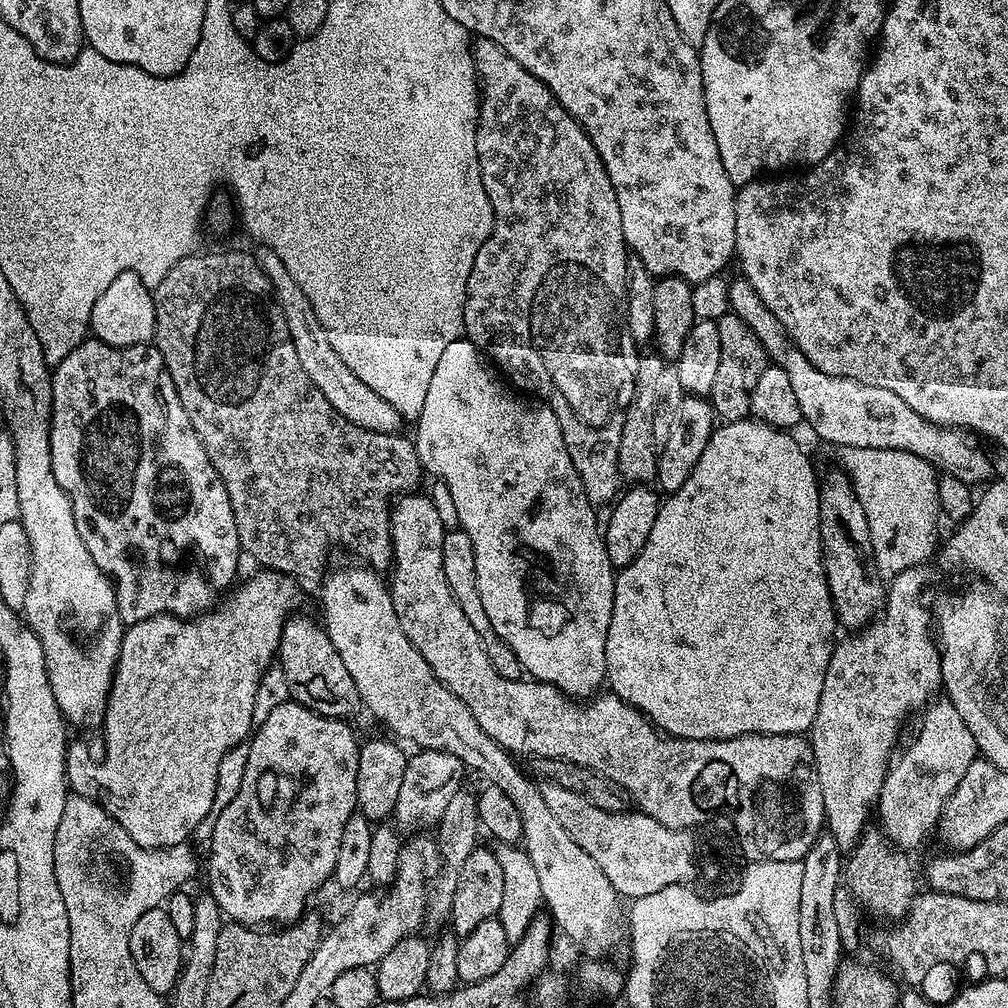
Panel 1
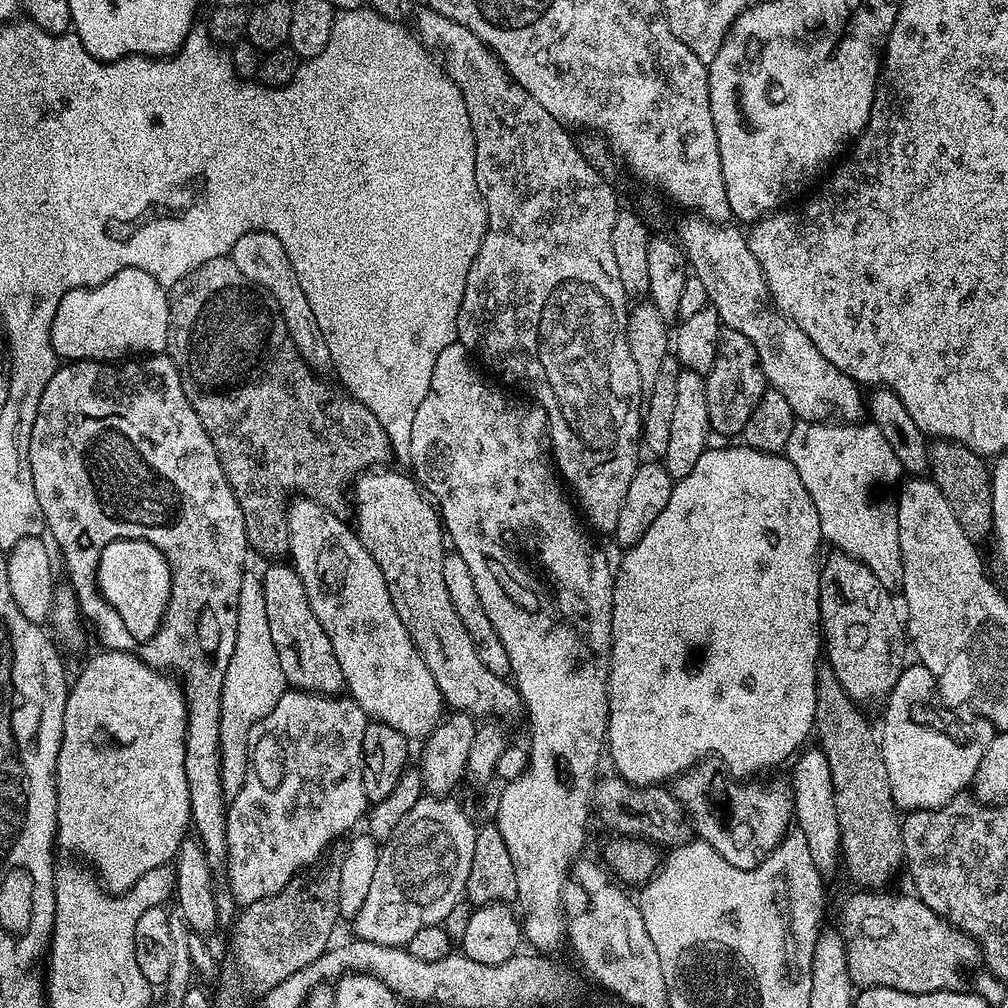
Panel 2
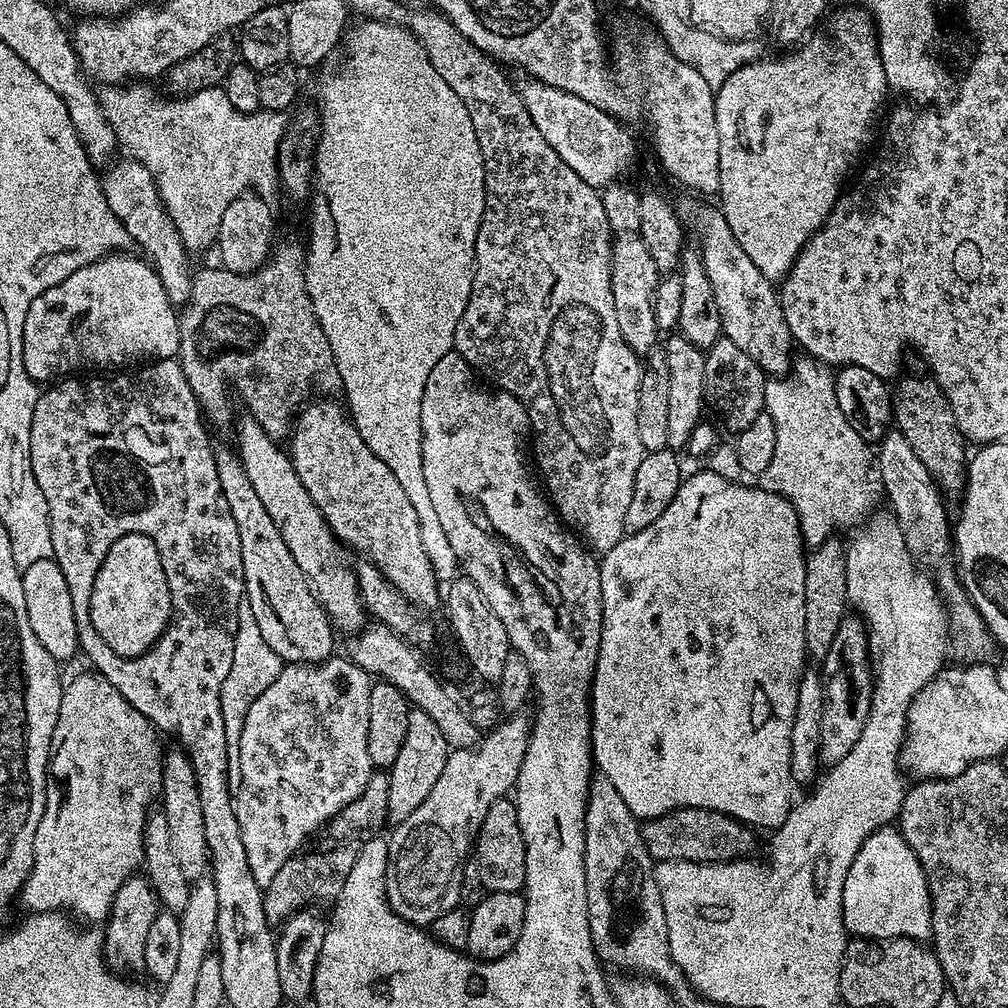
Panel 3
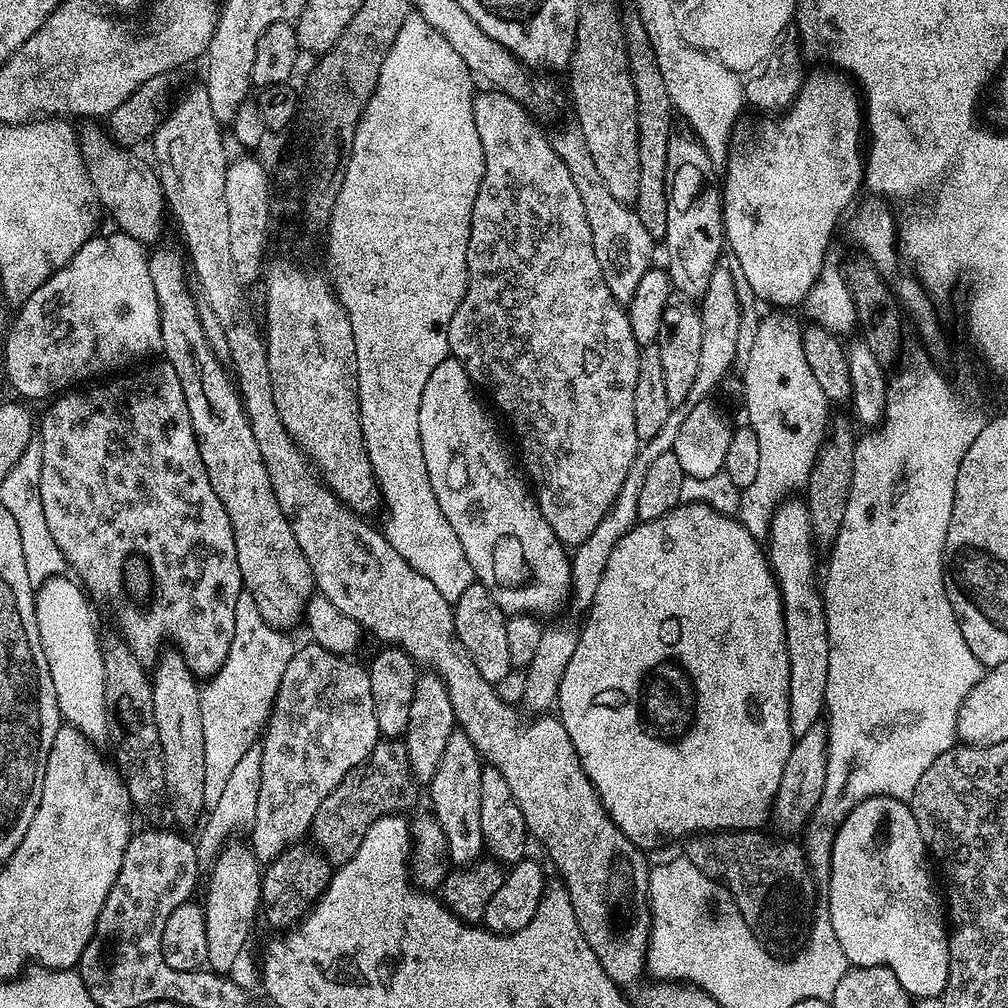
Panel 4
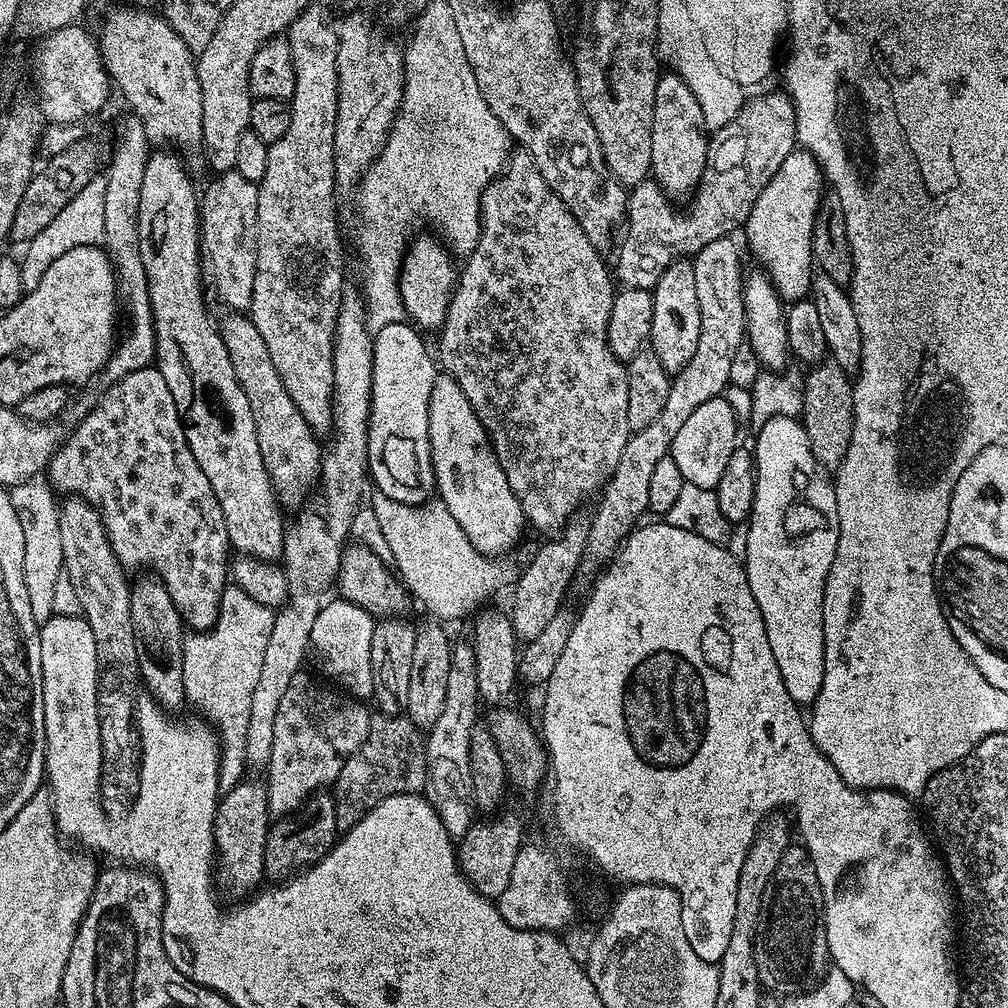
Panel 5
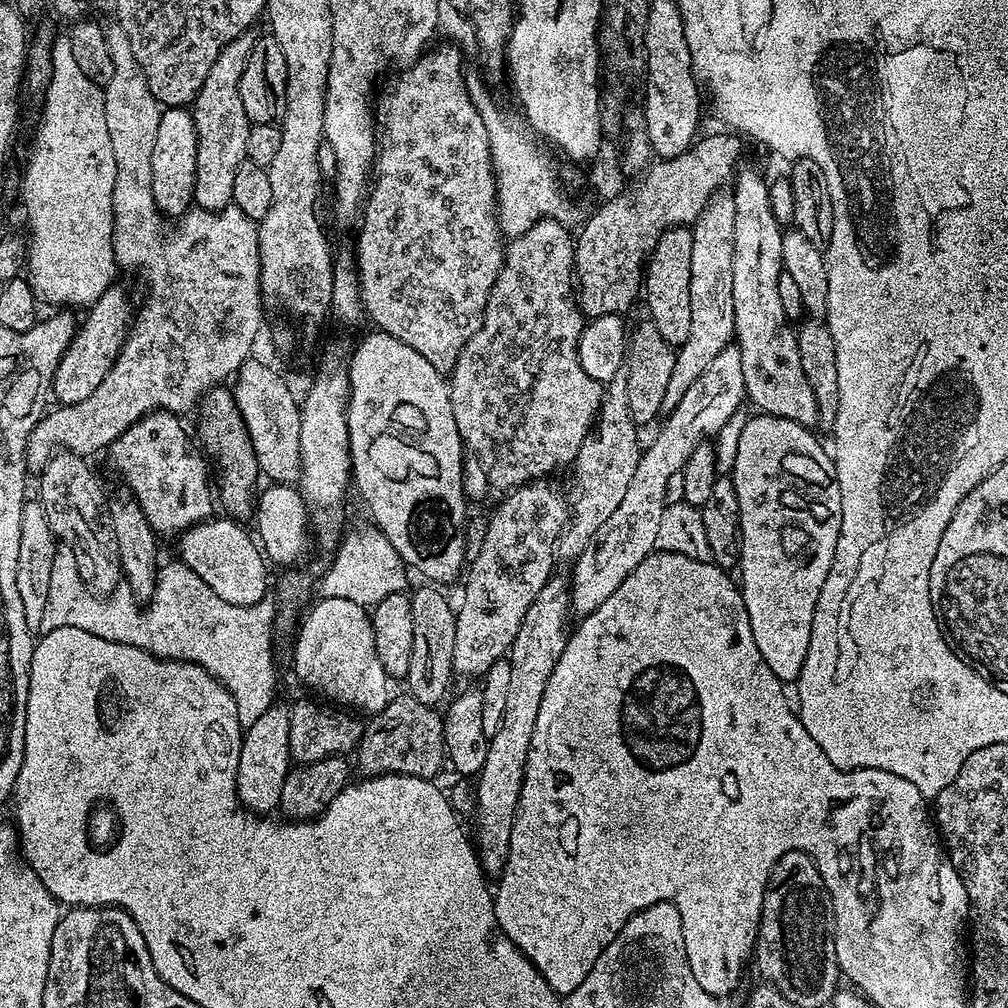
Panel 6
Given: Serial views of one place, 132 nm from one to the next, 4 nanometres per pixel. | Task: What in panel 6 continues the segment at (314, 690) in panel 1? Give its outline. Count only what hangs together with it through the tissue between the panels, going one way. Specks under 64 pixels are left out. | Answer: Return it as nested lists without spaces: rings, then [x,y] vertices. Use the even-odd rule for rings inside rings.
[[[187,107],[164,108],[160,113],[158,134],[154,134],[152,159],[152,197],[165,217],[179,218],[193,207],[194,174],[198,158],[198,134]],[[172,216],[172,217],[171,217]],[[215,386],[208,389],[204,393],[198,404],[198,413],[200,412],[200,440],[204,443],[203,451],[214,461],[214,468],[220,471],[220,488],[218,484],[218,500],[224,503],[224,508],[229,517],[235,518],[237,521],[244,522],[253,515],[254,509],[257,507],[258,487],[256,488],[256,479],[261,479],[260,463],[254,452],[252,438],[248,433],[248,427],[244,424],[244,416],[236,405],[236,397],[231,391],[228,392],[224,386]]]

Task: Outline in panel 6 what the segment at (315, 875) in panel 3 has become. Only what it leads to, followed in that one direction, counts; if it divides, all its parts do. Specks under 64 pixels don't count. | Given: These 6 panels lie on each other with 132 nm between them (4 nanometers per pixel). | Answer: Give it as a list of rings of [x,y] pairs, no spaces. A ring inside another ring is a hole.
[[[393,695],[382,711],[364,724],[364,737],[355,749],[356,764],[365,777],[391,774],[417,776],[435,781],[440,767],[446,764],[444,751],[444,717],[433,705],[418,702],[418,698]]]

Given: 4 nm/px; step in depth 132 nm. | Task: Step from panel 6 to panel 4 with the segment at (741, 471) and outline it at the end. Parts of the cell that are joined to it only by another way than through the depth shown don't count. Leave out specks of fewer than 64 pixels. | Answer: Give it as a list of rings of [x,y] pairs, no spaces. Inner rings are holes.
[[[788,498],[781,503],[776,512],[772,515],[772,525],[768,528],[768,539],[766,551],[768,554],[768,564],[772,568],[772,573],[776,575],[776,581],[780,583],[780,597],[784,603],[784,625],[786,626],[786,650],[790,658],[790,694],[788,701],[790,702],[790,730],[794,734],[799,734],[810,730],[810,726],[821,723],[822,717],[825,715],[824,699],[826,698],[826,682],[828,681],[828,667],[830,666],[830,646],[828,645],[828,627],[826,626],[826,610],[824,609],[824,597],[822,595],[821,585],[818,583],[818,572],[816,576],[816,552],[811,528],[811,514],[808,513],[807,503],[800,504],[796,498]]]

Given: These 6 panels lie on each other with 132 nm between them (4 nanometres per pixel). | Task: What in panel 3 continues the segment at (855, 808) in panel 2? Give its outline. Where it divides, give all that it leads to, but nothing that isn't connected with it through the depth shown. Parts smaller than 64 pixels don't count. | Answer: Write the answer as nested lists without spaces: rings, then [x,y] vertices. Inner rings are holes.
[[[836,536],[828,537],[823,543],[813,547],[805,557],[806,560],[806,579],[805,579],[805,637],[806,654],[816,664],[823,663],[826,654],[830,652],[834,638],[837,636],[838,626],[841,624],[848,610],[848,595],[846,594],[846,562],[847,552],[844,542],[840,542]]]

